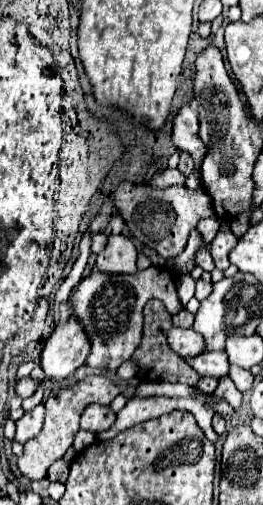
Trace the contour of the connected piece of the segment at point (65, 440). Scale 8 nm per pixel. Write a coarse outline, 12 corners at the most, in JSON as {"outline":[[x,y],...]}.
{"outline":[[87,376],[51,392],[41,432],[23,444],[17,468],[43,480],[80,430],[83,408],[111,404],[121,388]]}

